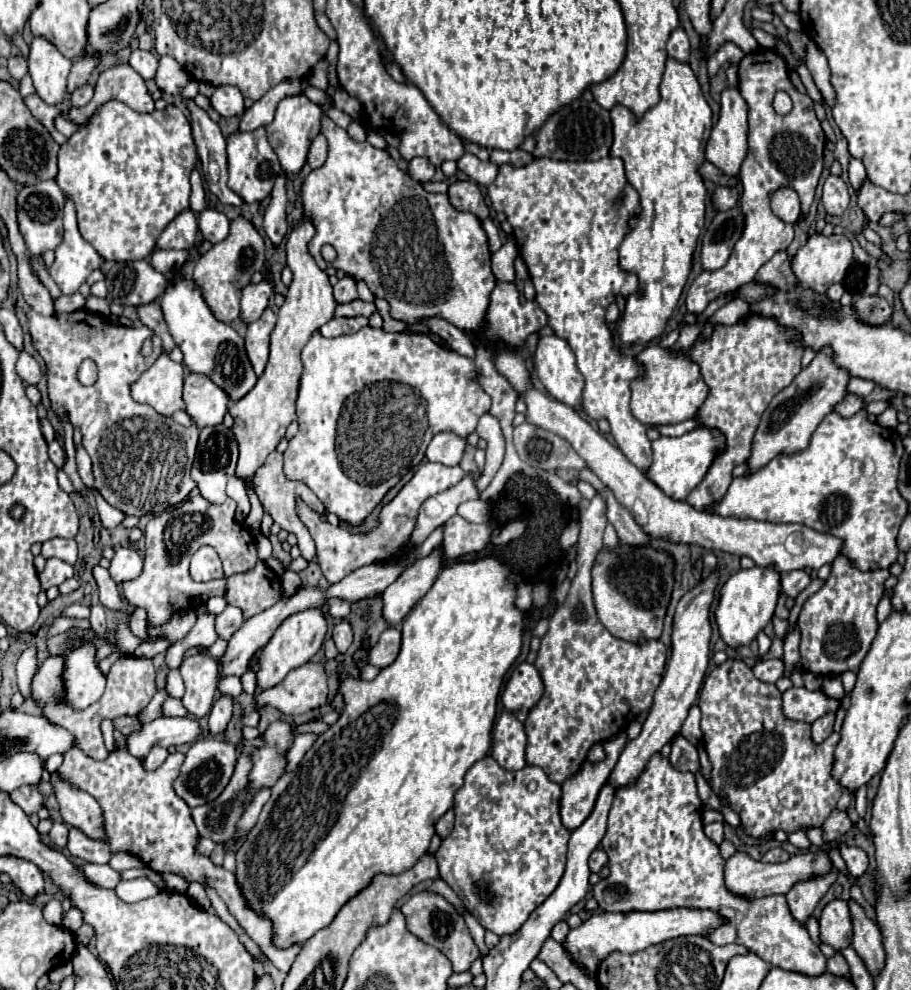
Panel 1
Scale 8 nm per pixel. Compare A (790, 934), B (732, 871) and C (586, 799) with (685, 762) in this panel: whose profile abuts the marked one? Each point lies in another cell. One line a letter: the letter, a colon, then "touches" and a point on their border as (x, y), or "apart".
A: touches (678, 769)
B: apart
C: apart

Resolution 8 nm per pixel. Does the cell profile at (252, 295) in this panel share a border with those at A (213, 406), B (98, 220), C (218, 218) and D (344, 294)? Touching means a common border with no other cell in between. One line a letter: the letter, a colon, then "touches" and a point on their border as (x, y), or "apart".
A: apart
B: apart
C: apart
D: apart

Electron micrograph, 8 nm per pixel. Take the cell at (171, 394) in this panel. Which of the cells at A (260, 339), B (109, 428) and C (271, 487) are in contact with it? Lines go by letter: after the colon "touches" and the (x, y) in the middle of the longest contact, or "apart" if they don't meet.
A: apart
B: touches (146, 403)
C: apart

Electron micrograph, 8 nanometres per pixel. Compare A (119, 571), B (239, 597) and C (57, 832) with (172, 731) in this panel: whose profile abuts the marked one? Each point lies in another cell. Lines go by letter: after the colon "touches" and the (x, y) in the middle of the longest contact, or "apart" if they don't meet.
A: apart
B: apart
C: apart

